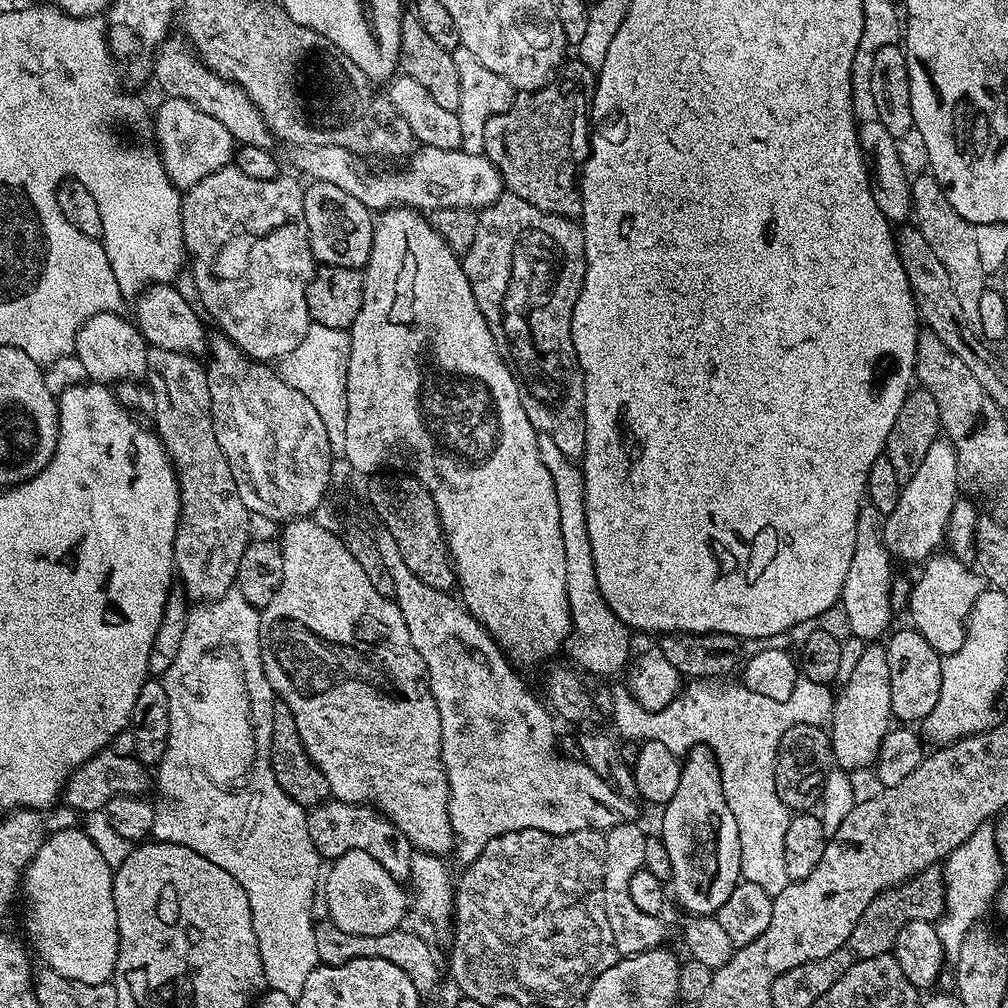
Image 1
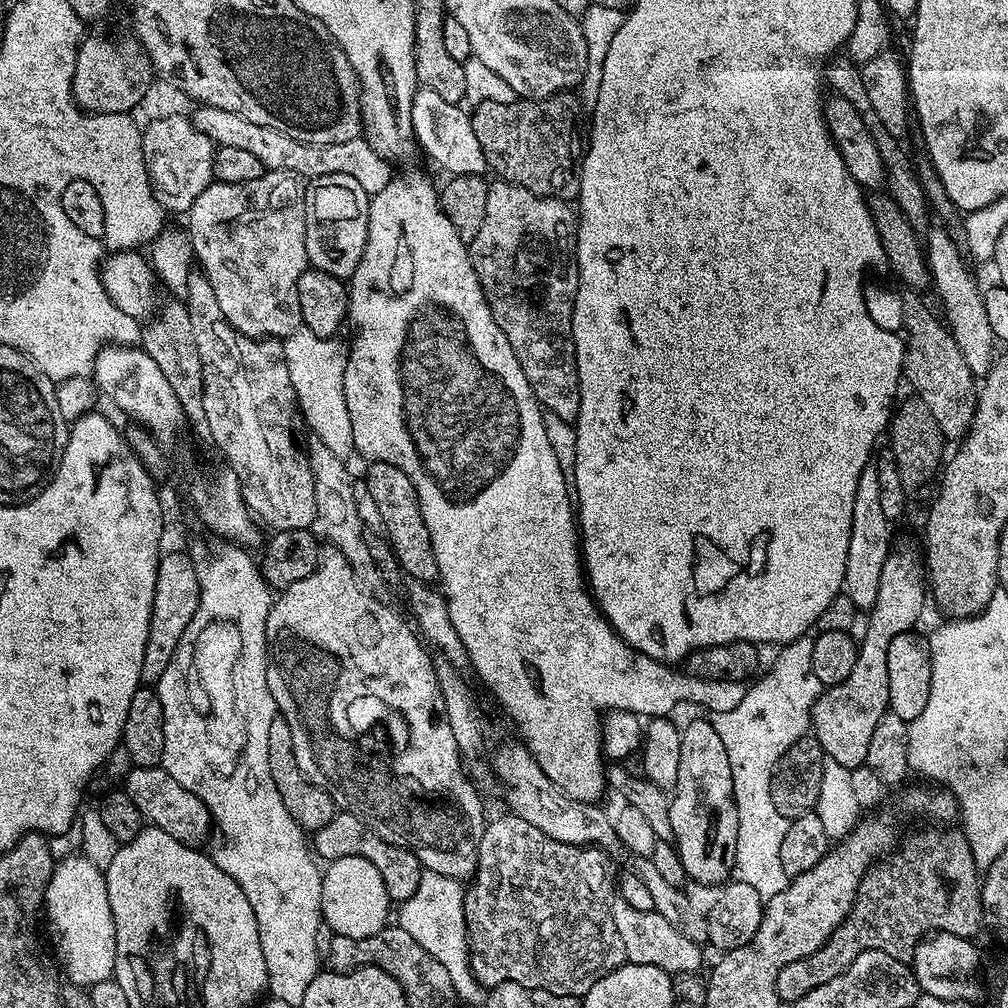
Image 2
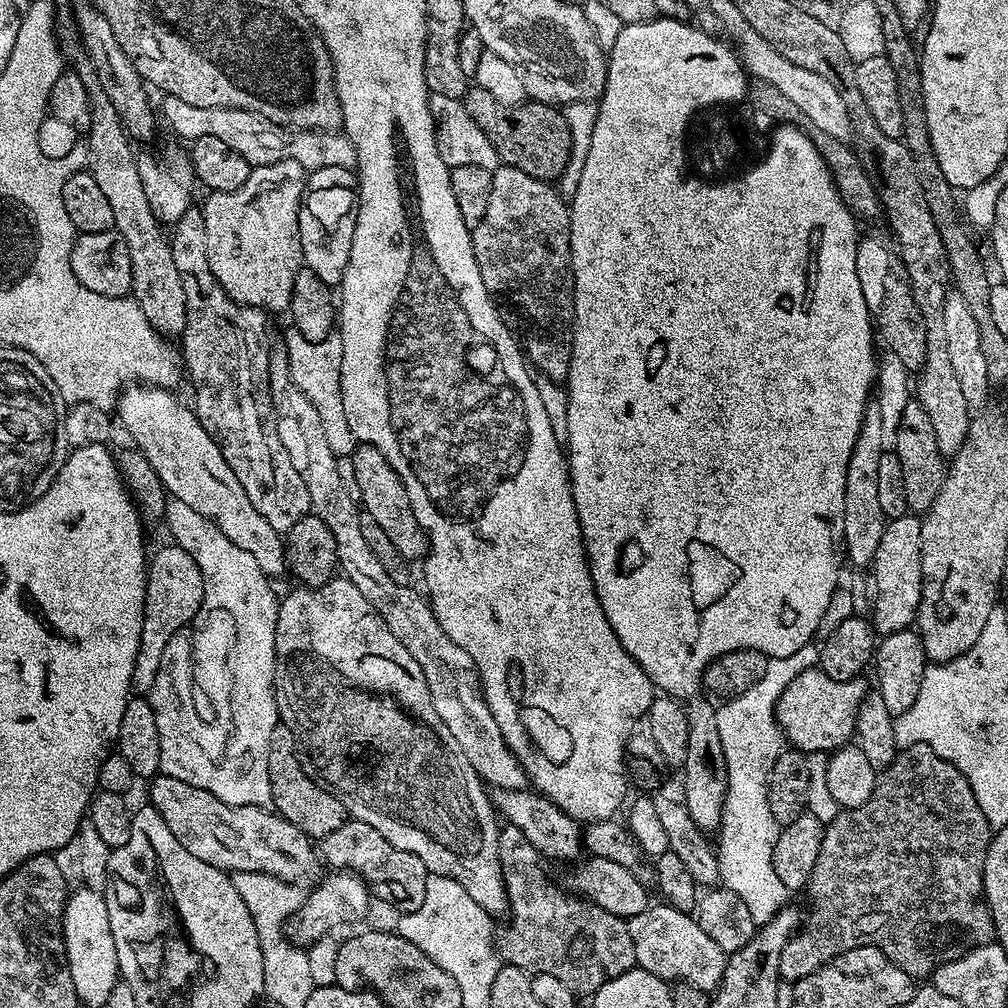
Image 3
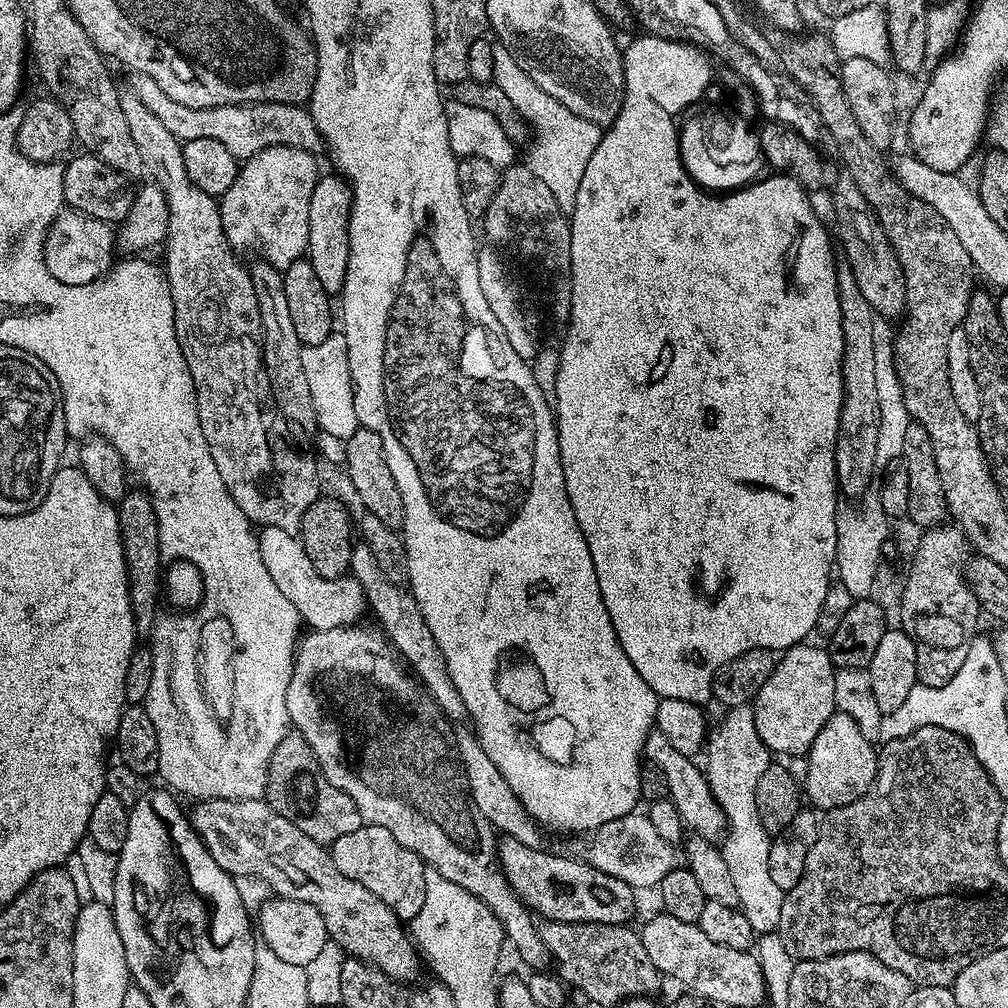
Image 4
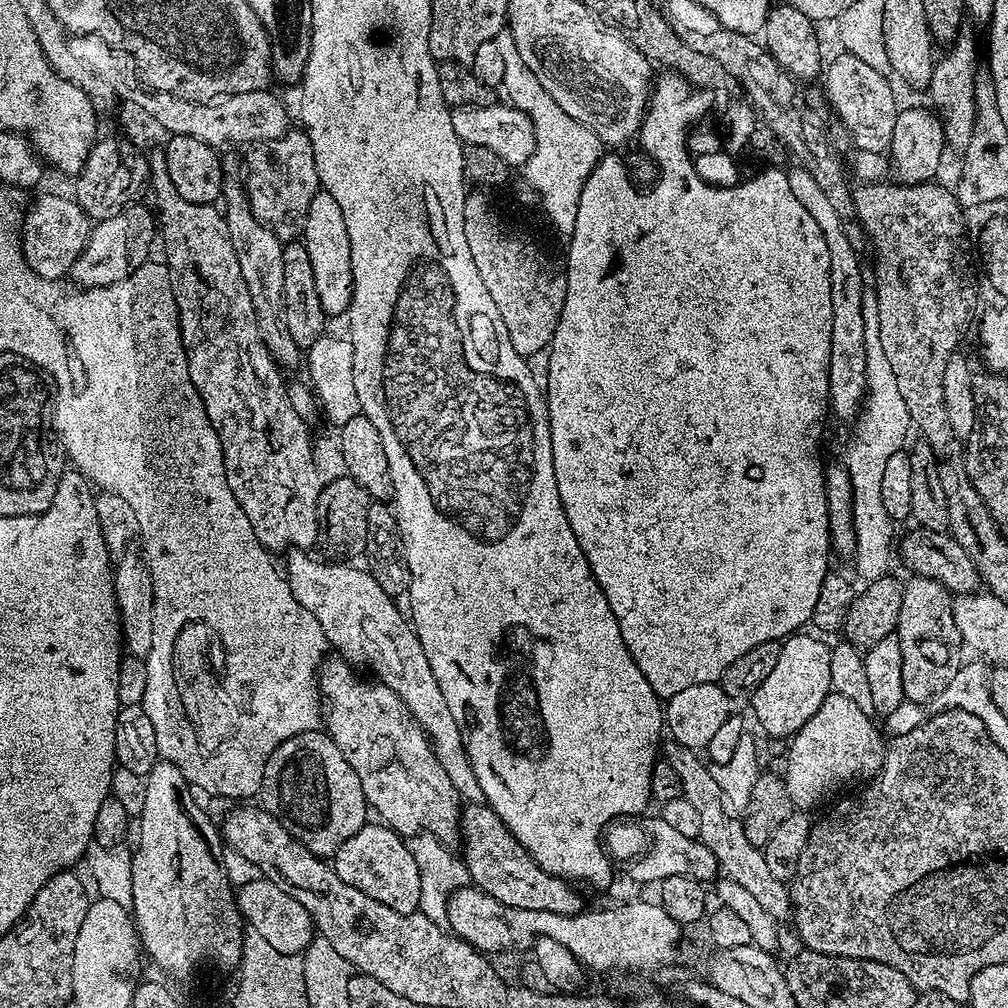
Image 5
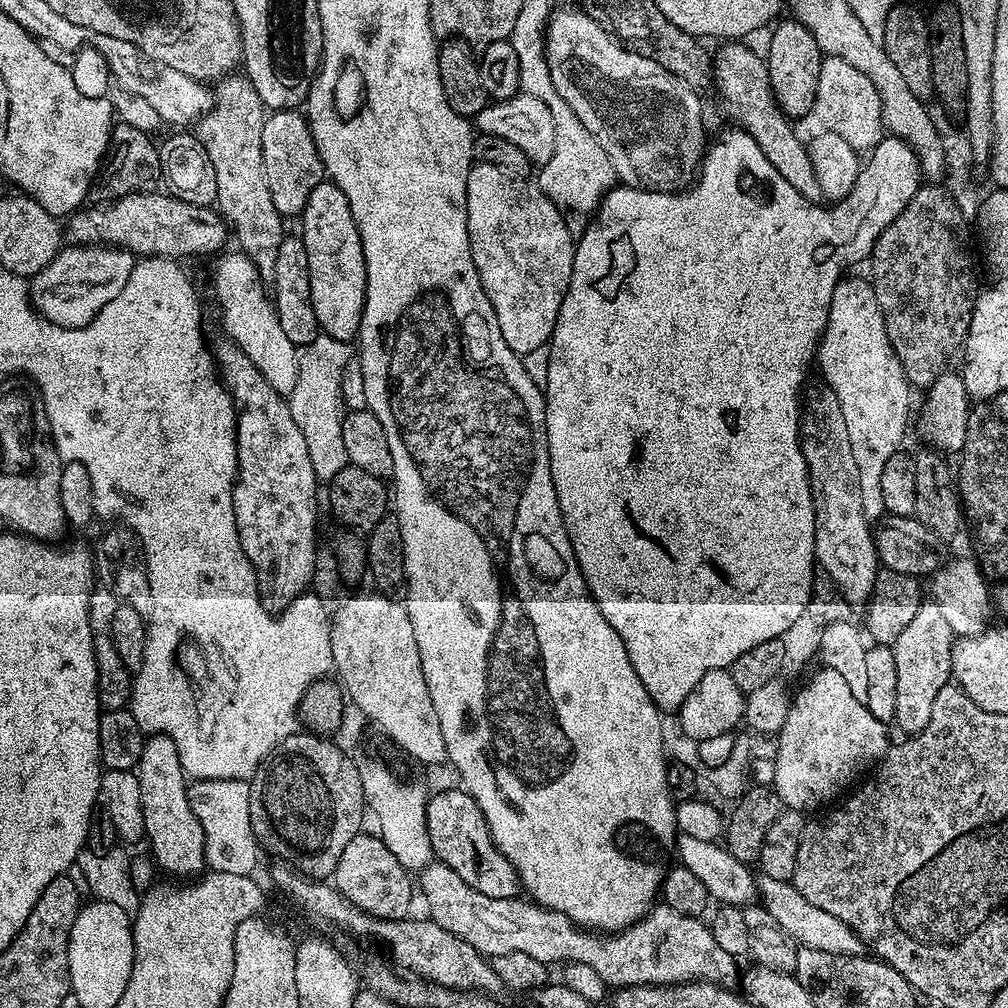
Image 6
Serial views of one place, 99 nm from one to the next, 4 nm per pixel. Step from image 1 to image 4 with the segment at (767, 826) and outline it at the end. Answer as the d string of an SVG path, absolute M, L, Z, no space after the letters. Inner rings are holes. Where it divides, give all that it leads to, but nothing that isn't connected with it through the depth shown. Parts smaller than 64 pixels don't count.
M751 707L734 708L720 725L711 729L706 740L706 775L708 785L718 806L724 811L726 831L722 837L722 851L732 881L738 890L738 907L750 922L753 933L774 932L780 927L784 892L770 879L770 833L758 818L758 778L766 774L770 751L758 736L755 714Z

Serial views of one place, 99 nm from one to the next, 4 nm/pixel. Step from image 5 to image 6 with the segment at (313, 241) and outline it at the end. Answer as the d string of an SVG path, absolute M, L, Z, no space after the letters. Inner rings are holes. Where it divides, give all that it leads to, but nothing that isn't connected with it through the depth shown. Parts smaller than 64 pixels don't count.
M331 182L314 186L314 190L310 190L310 198L306 198L306 206L298 223L306 246L306 258L310 258L310 302L314 302L314 314L320 323L320 331L335 340L348 342L351 336L353 339L359 333L362 322L366 298L366 262L362 254L362 238L358 234L354 214L350 214L346 194L342 194L342 190L338 190L338 186Z

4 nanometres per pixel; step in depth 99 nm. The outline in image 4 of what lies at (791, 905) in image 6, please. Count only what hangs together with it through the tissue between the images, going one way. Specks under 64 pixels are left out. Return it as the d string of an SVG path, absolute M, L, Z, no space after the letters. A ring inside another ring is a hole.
M655 730L648 733L644 743L643 759L647 763L658 766L658 770L662 770L662 774L666 774L668 799L674 802L678 814L684 820L685 829L707 840L719 841L726 831L724 811L722 806L718 806L718 802L710 790L705 769L701 765L699 768L693 757L681 754L679 750L675 749L673 744L667 740L666 734Z

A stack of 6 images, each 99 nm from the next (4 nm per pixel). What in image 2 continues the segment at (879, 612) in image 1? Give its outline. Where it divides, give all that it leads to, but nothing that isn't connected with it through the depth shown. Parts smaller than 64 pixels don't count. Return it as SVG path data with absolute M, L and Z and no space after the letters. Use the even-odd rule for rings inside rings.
M870 462L858 478L858 491L854 494L854 518L850 526L850 550L846 554L846 574L844 575L843 595L854 602L857 610L869 610L874 606L878 595L878 582L882 566L893 547L890 521L882 511L882 489L878 487L878 470Z

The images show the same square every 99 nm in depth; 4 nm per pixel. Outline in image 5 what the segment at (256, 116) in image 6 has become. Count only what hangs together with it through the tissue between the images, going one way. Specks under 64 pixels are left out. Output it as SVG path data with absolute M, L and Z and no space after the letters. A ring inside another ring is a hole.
M232 174L225 175L222 195L222 211L224 221L230 230L230 242L234 245L234 254L238 254L238 267L242 269L242 278L246 281L246 290L250 294L250 302L254 302L254 314L256 315L256 325L258 334L262 334L262 342L266 350L271 354L272 359L276 361L281 369L301 367L302 350L290 338L290 330L286 327L286 318L284 317L284 295L282 294L283 285L283 267L282 254L284 253L284 244L265 224L257 220L252 207L248 201L248 189L245 181L240 180Z

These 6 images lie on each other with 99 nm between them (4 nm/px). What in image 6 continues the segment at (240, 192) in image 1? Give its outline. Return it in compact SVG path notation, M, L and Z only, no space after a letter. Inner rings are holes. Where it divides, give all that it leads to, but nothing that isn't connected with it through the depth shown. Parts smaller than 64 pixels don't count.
M276 110L265 119L262 126L262 166L266 168L266 182L281 217L299 217L306 206L306 198L310 198L310 190L321 184L326 176L310 126L299 111Z

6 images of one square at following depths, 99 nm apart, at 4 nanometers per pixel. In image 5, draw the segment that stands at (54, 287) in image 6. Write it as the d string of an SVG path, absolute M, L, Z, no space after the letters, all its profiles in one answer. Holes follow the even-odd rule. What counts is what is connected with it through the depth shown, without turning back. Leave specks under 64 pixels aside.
M136 202L123 208L114 218L97 220L93 223L92 232L84 249L77 254L72 272L84 272L84 284L90 288L111 286L114 282L122 282L136 268L149 263L152 252L152 235L157 235L158 220L153 209Z

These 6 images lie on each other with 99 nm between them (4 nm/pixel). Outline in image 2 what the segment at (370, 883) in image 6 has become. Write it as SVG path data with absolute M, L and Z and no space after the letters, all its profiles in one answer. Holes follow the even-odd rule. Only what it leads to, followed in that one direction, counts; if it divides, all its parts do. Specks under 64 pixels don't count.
M337 811L336 816L330 818L330 822L326 822L326 826L317 830L314 834L314 852L324 862L331 862L343 856L366 858L366 862L370 862L370 866L374 866L374 870L382 874L382 882L386 882L389 901L408 900L414 894L414 890L418 890L422 871L420 859L408 848L386 842L353 812Z

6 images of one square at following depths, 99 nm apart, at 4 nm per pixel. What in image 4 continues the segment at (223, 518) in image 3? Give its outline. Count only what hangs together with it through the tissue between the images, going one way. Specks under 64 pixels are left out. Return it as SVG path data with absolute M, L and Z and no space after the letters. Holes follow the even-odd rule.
M263 526L259 529L256 541L262 554L262 562L266 562L266 571L270 573L274 586L278 586L282 595L294 602L301 621L309 629L330 630L352 626L366 612L364 591L357 580L351 574L338 578L322 578L322 574L314 570L299 535L293 534L287 528Z

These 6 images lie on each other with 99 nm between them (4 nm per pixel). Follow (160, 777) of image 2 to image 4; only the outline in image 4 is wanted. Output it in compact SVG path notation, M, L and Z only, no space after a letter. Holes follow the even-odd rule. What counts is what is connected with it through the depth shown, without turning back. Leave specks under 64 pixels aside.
M201 800L195 806L197 808L190 812L192 829L200 835L200 840L206 846L206 850L210 850L214 862L218 862L218 866L222 866L222 870L226 870L233 878L241 878L240 876L255 878L259 883L267 884L276 896L294 898L298 902L310 902L310 906L314 906L318 910L318 914L322 914L322 918L326 922L329 941L336 943L344 954L366 962L371 968L376 968L382 974L389 976L391 980L412 982L412 979L419 974L420 968L422 969L422 957L416 945L412 942L409 929L394 914L394 910L390 910L390 906L386 906L386 902L382 902L382 898L370 894L370 890L366 890L366 886L362 886L362 882L354 882L354 878L346 878L346 874L342 874L342 870L338 870L338 866L334 866L334 858L325 845L314 842L314 838L308 837L307 834L302 834L302 830L298 830L298 826L294 826L294 822L290 822L290 818L282 818L270 807L267 800Z

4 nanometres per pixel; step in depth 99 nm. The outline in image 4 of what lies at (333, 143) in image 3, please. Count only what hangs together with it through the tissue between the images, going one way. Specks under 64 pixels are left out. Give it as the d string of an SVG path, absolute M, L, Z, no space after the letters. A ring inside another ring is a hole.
M132 72L130 78L130 90L133 94L142 98L142 102L146 102L146 107L162 121L166 130L170 130L170 134L174 134L181 142L196 138L214 138L215 141L222 142L226 150L240 162L249 160L251 156L270 146L294 146L298 150L313 154L319 153L319 148L321 151L325 147L324 137L320 135L318 126L314 126L312 114L307 107L298 104L227 104L213 108L191 108L182 106L182 102L174 102L174 98L170 98L170 94L166 94L166 90L162 90L162 86L154 82L154 78L146 78L146 74Z

